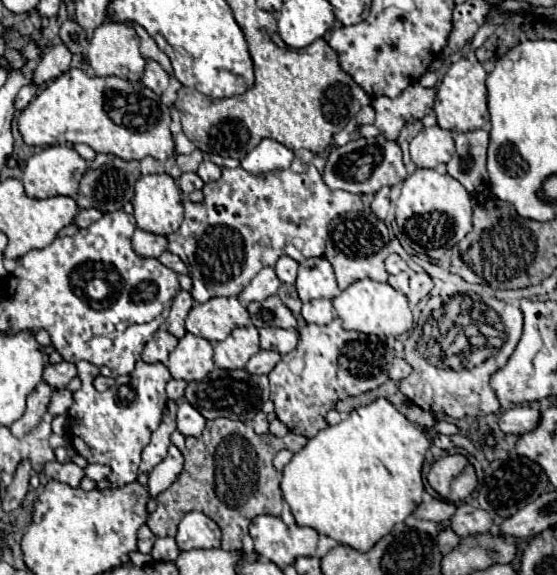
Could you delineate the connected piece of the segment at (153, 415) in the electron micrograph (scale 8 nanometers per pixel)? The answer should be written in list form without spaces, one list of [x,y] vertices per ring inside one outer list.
[[[87,361],[75,363],[77,375],[81,379],[81,389],[73,393],[73,405],[69,407],[69,433],[71,433],[71,443],[79,455],[83,455],[89,463],[103,463],[111,465],[111,475],[107,477],[111,481],[111,487],[123,487],[127,483],[133,483],[137,479],[137,469],[141,463],[141,453],[149,445],[151,433],[159,427],[163,409],[167,405],[167,395],[165,395],[165,385],[171,379],[169,369],[163,363],[145,363],[139,361],[135,365],[135,371],[129,375],[119,375],[115,377],[113,387],[107,391],[99,393],[93,387],[93,379],[97,377],[97,367]]]

